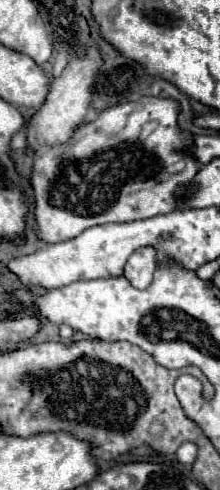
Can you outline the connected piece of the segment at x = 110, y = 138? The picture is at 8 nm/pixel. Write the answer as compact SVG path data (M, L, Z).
M141 97L101 111L95 121L75 129L69 141L45 147L45 153L39 153L35 159L31 177L39 237L47 243L59 243L81 235L93 225L149 219L179 209L181 199L175 195L177 187L183 185L191 189L193 177L201 169L199 161L191 153L193 135L185 133L177 123L179 111L181 105L175 99Z

